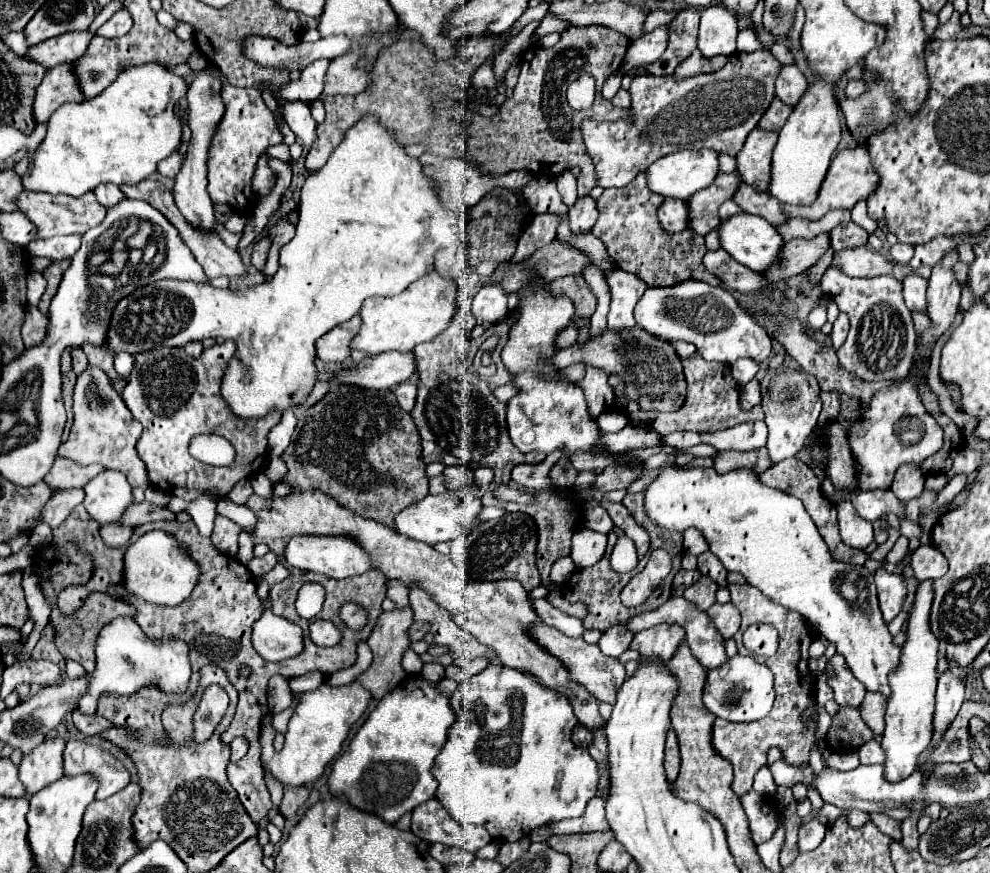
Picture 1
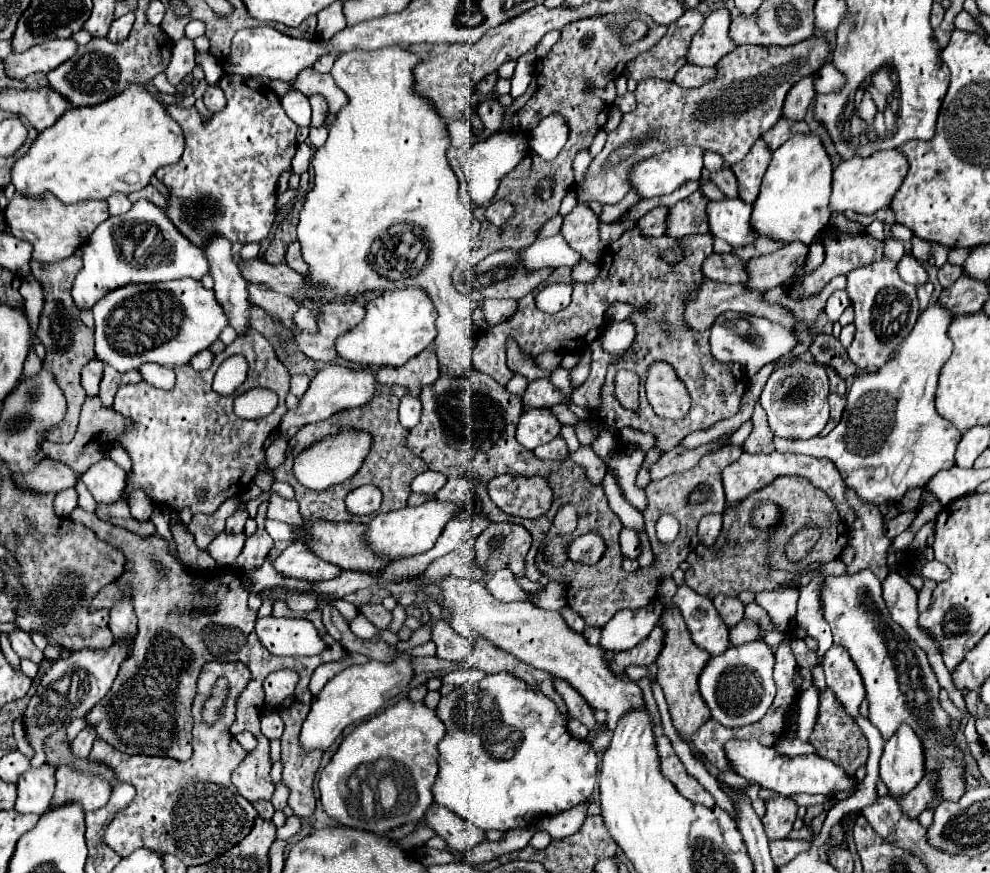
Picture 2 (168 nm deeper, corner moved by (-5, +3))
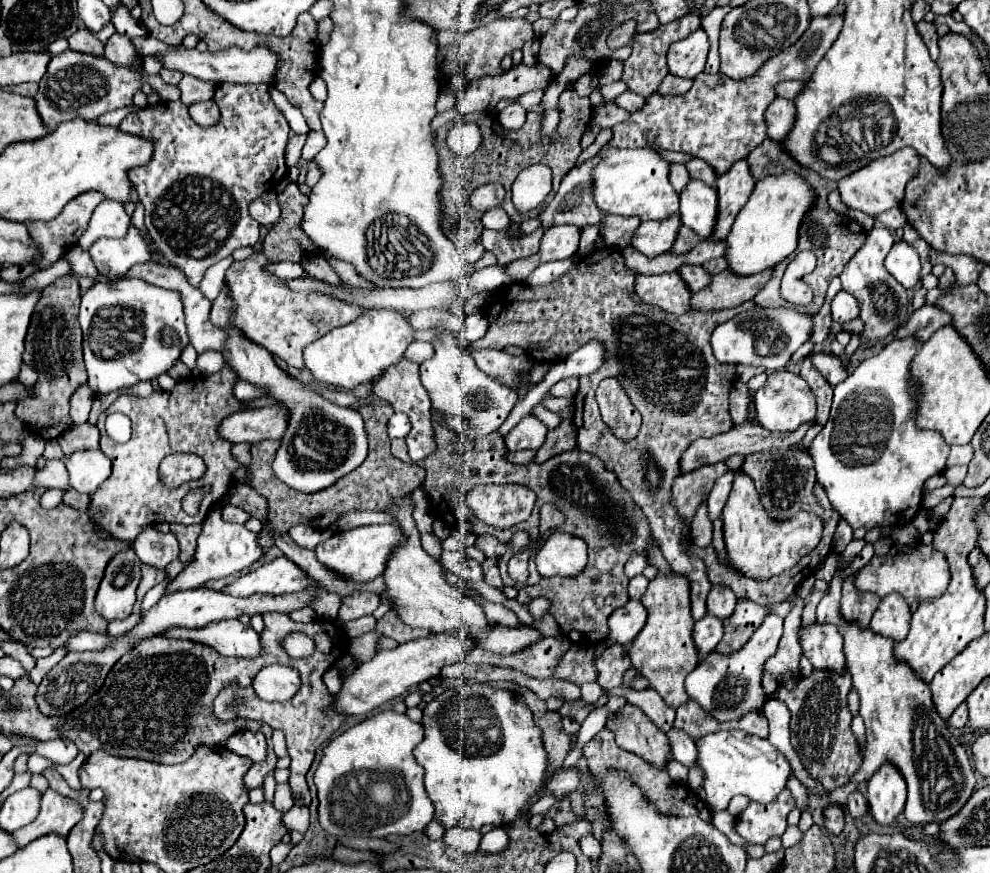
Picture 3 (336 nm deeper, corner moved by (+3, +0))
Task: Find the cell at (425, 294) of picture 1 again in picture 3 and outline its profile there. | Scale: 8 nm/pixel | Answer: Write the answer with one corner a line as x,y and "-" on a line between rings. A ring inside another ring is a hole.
371,308
365,310
351,324
339,326
327,332
317,342
311,342
311,346
307,346
307,350
303,352
305,366
317,382
351,390
361,382
371,382
389,366
399,362
411,342
413,342
413,326
407,316
403,316
397,310

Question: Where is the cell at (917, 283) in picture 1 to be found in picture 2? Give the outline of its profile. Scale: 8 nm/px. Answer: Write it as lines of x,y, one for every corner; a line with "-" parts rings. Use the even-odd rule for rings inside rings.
903,255
901,261
897,263
897,271
899,271
903,281
907,281
915,287
919,287
927,281
927,271
923,269
923,265
913,255

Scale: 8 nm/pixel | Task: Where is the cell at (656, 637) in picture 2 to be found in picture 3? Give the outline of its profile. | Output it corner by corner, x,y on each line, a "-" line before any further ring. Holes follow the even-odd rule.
613,644
609,646
599,658
597,658
597,670
599,670
599,684
609,690
615,686
621,686
623,674
631,668
631,660
625,646

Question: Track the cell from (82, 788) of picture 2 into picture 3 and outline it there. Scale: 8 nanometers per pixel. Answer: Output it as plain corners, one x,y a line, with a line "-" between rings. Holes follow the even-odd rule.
47,788
41,798
41,812
37,814
37,818
31,824
15,830
13,838
15,838
17,846
21,848
21,846
27,846
27,842
31,842
43,834
49,834
49,832
67,836
69,830
81,818
83,818
83,808
75,800

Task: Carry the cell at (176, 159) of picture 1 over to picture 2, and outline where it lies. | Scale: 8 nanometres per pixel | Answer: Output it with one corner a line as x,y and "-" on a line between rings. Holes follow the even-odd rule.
223,75
219,81
227,105
223,111
215,113
207,123
197,113
195,107
179,107
167,105
167,113
175,119
185,133
185,151
179,163
159,167
155,177
169,189
169,205
163,209
167,219
177,227
183,237
203,249
203,243
211,239
211,235
223,235
231,243
261,243
267,239
273,219
277,215
277,179
283,171
291,169
291,159
297,151
295,131
297,125
285,115
277,93
259,81
243,79
239,75

